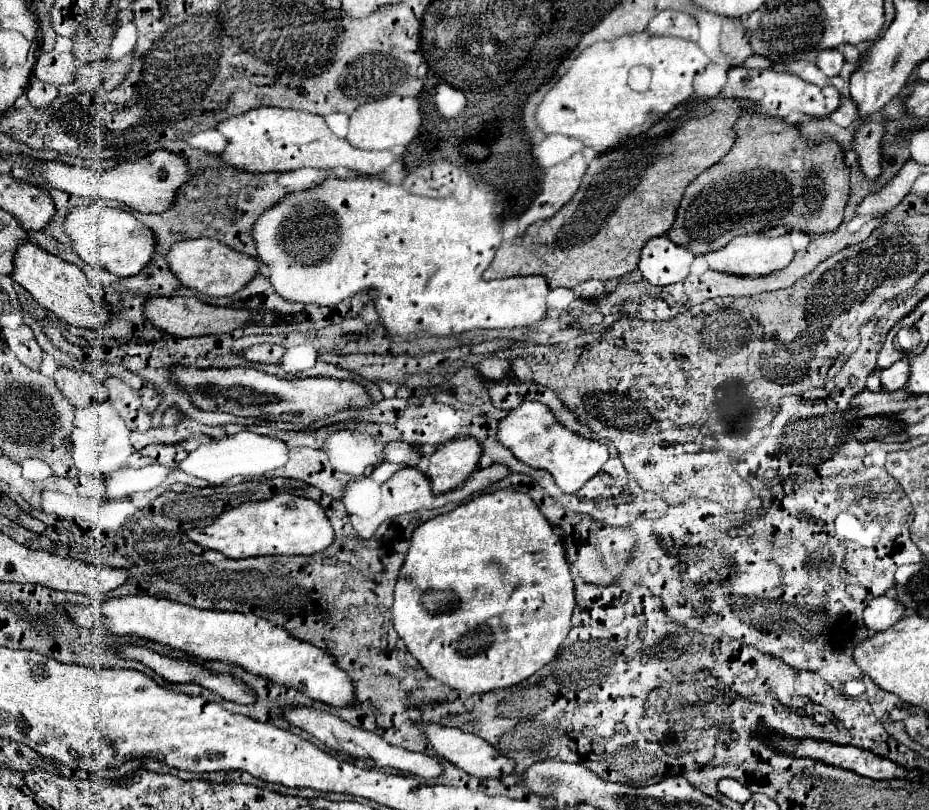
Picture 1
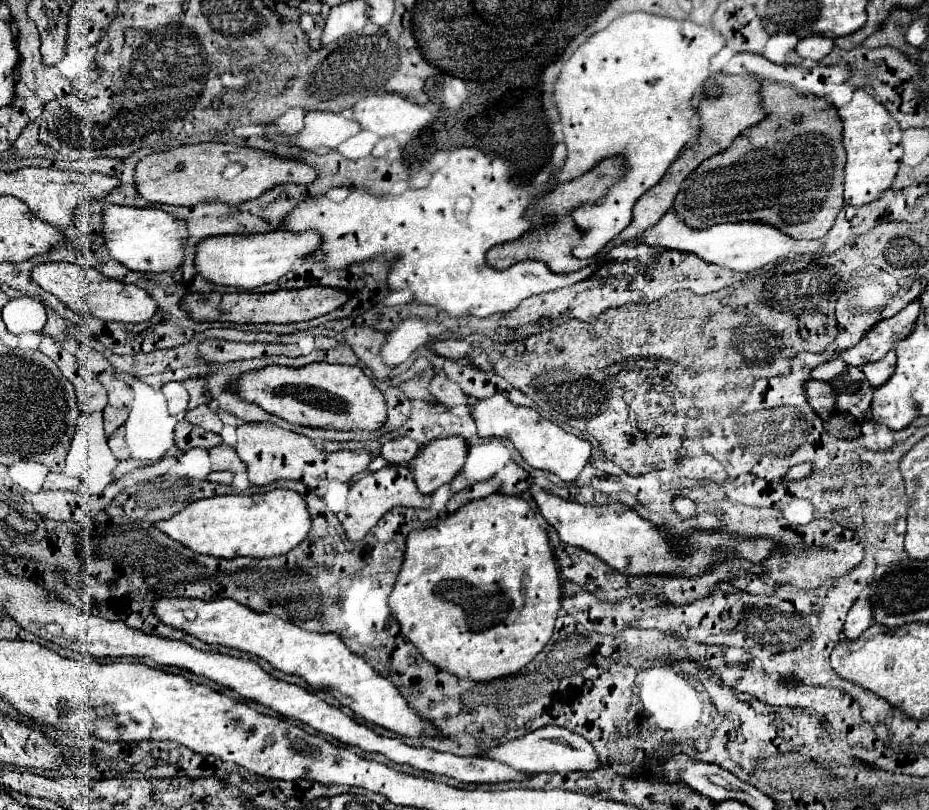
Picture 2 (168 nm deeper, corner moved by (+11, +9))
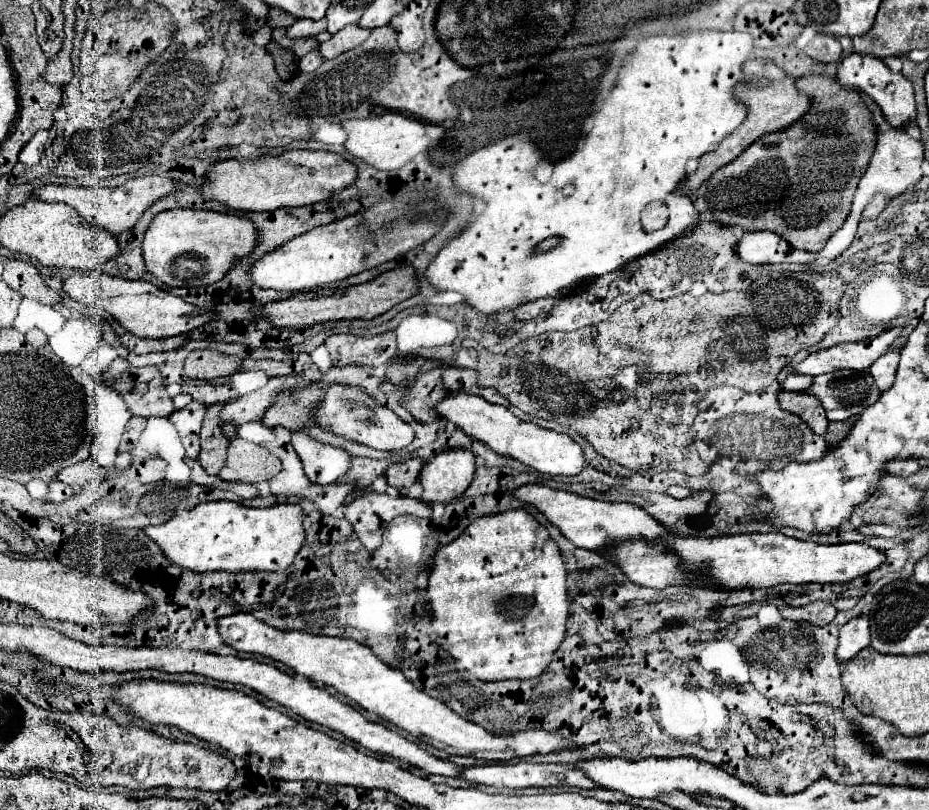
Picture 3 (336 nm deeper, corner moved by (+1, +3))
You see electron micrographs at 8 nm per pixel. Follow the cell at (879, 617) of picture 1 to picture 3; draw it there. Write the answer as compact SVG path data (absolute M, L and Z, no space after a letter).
M865 615L855 617L853 621L849 621L839 635L839 647L835 651L835 659L837 661L849 661L851 657L855 657L861 649L869 647L869 619Z

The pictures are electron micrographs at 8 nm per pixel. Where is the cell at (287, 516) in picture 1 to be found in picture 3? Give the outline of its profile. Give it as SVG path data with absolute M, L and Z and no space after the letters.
M207 501L171 517L161 525L149 525L143 531L161 547L165 557L181 569L205 571L279 571L287 569L305 541L301 527L301 509L297 505L273 505L265 509L243 507L233 501Z

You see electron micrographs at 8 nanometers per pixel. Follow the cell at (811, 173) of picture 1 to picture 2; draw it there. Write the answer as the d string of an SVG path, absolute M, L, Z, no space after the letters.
M763 81L761 87L759 87L759 99L761 99L761 105L765 109L765 119L759 121L757 125L749 127L747 131L743 131L733 143L731 147L727 147L725 151L709 157L707 161L703 161L685 181L683 181L683 187L679 191L679 195L675 197L673 201L673 211L675 215L679 215L679 219L683 223L687 223L687 227L691 229L707 229L707 227L713 227L717 223L729 223L729 221L761 221L761 223L767 223L767 225L773 225L777 229L781 229L783 233L795 237L795 239L821 239L827 235L827 231L833 227L835 223L835 217L837 213L841 211L843 207L843 167L845 167L845 149L841 145L841 131L843 131L843 125L841 125L841 119L837 115L837 111L829 105L825 105L821 99L813 97L813 95L799 95L795 89L791 87L783 87L775 81Z

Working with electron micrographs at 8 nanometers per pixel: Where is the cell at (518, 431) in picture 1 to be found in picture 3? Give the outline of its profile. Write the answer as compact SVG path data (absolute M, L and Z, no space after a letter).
M447 393L445 399L441 399L435 405L435 411L441 419L453 423L457 429L465 431L469 437L485 443L495 453L517 459L539 473L545 475L579 475L585 463L583 449L569 437L561 435L549 429L543 429L535 423L525 423L517 419L507 407L493 405L477 395L469 393Z

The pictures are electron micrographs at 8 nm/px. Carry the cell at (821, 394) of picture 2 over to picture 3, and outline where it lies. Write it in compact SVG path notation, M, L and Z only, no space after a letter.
M779 391L777 399L779 399L779 407L783 411L793 413L801 421L805 421L815 435L825 435L825 431L827 431L827 417L825 417L821 405L813 399L813 395L807 397L805 393Z

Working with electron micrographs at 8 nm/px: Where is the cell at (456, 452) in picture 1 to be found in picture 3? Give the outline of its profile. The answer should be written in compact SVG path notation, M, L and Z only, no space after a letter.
M453 449L453 451L439 453L421 469L421 475L419 475L419 481L423 485L421 499L425 503L451 503L453 499L461 497L467 491L467 487L473 481L473 473L475 473L475 455L473 453L469 453L465 449Z

